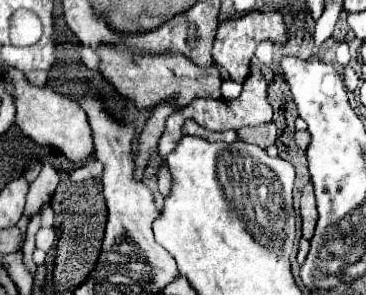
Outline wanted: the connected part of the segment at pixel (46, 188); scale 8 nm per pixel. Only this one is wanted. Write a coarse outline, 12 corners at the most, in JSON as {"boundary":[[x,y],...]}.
{"boundary":[[44,165],[30,183],[24,217],[32,219],[60,181],[52,165]]}

